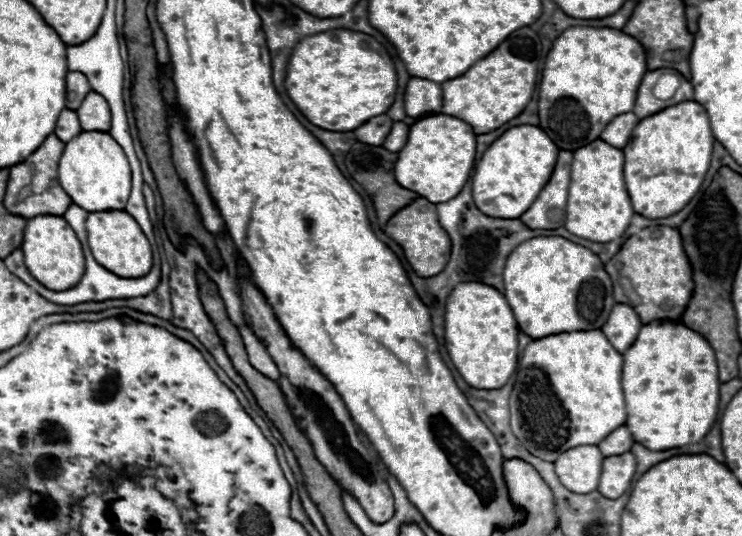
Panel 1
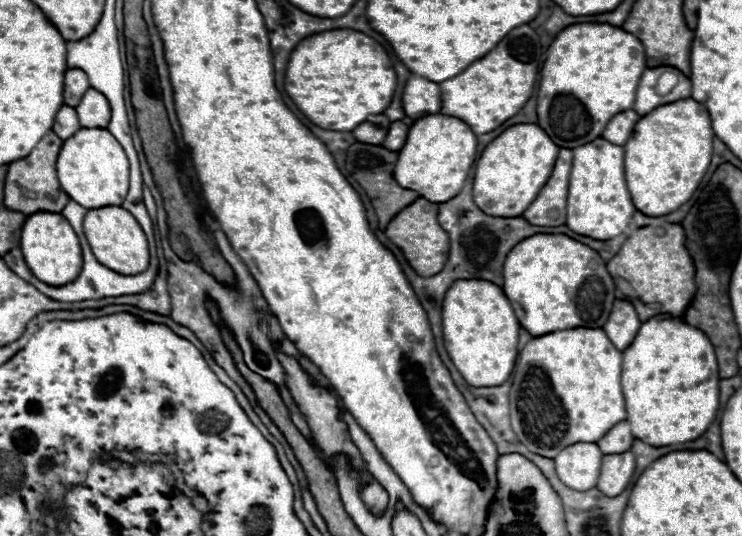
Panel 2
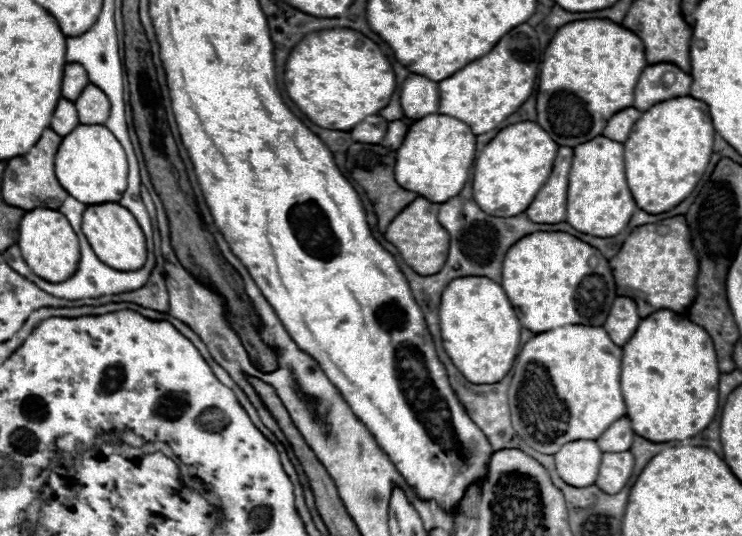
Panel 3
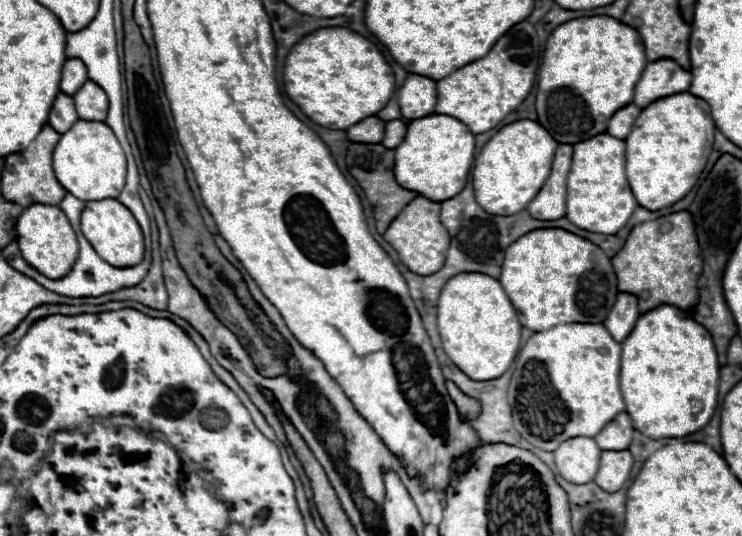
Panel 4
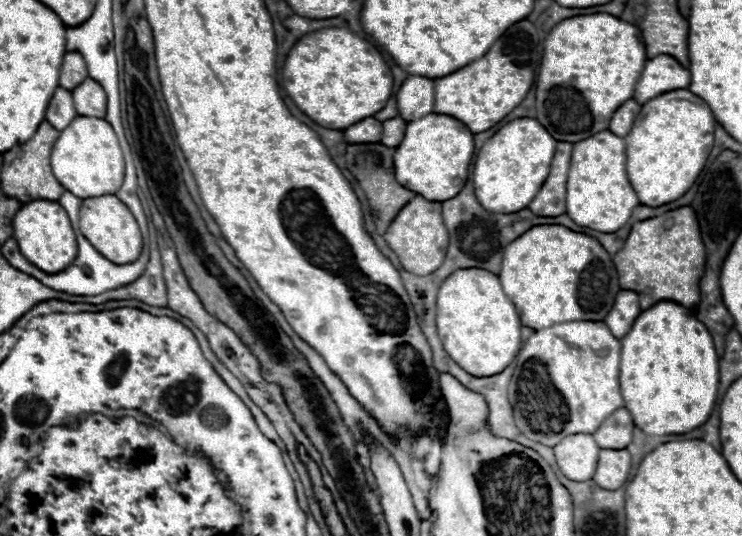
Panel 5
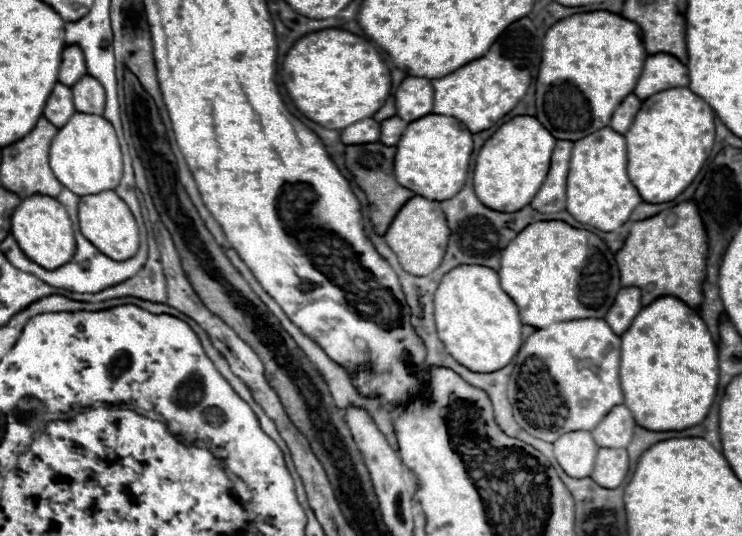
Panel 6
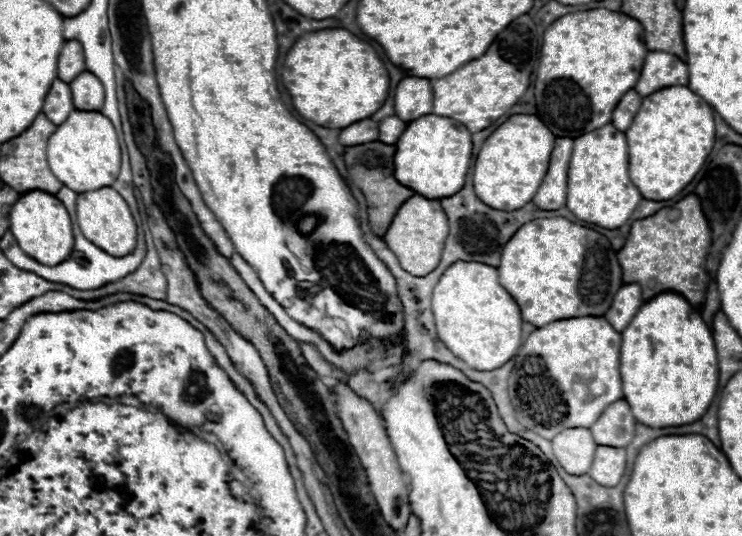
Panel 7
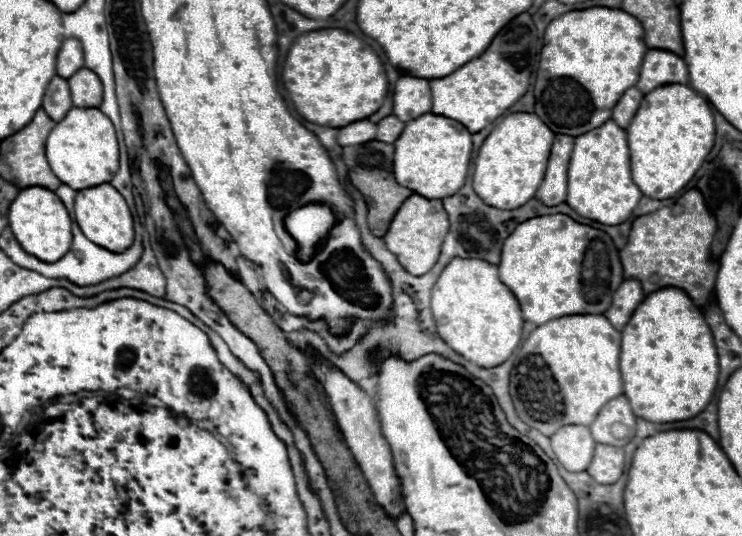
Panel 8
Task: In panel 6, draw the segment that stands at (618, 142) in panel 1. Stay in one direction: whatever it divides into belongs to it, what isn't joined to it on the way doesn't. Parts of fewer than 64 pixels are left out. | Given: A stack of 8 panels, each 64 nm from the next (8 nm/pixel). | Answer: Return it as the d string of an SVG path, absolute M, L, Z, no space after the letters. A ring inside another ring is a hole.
M630 94L626 96L626 100L622 100L622 104L618 106L618 112L614 112L614 120L610 122L610 126L620 132L620 134L626 134L628 128L632 126L632 120L636 116L636 112L640 110L642 106L642 100L636 96L636 94Z

